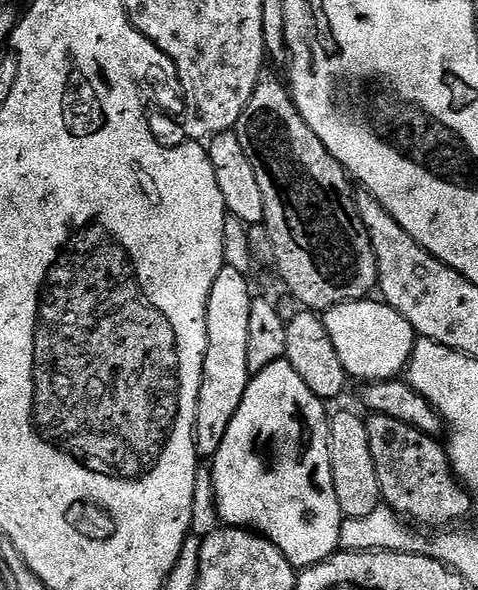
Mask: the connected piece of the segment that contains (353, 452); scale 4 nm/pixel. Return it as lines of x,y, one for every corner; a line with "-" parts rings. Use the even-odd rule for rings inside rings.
338,411
329,416
330,460
332,477
336,485
336,501
347,519
368,517
382,503
380,481
376,477
376,465
372,461
372,449
368,449
366,419
354,411

